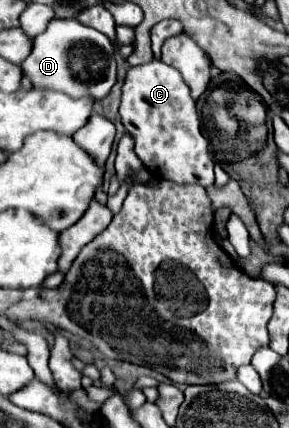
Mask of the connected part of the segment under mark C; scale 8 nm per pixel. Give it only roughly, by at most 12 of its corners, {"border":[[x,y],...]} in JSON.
{"border":[[163,60],[133,66],[121,122],[153,178],[211,186],[195,100]]}

